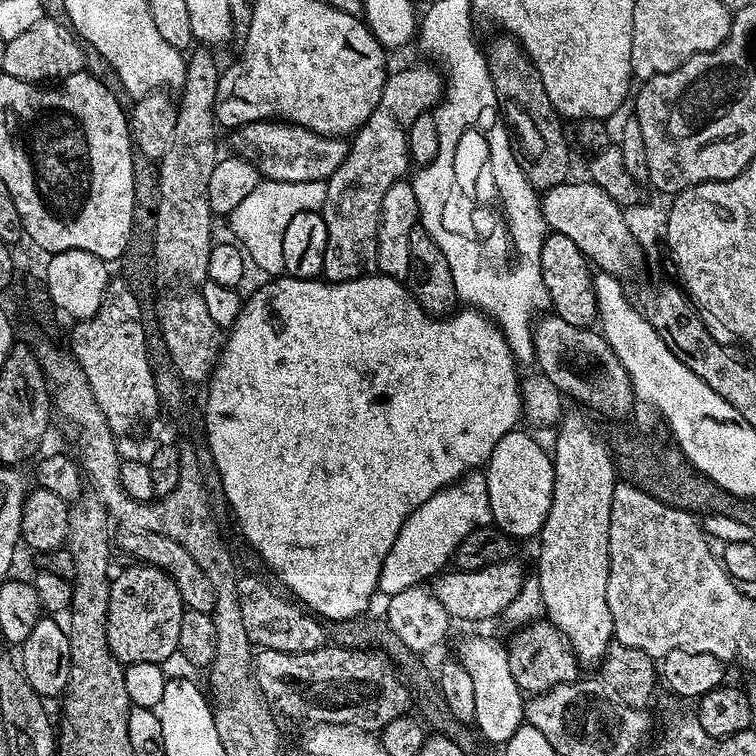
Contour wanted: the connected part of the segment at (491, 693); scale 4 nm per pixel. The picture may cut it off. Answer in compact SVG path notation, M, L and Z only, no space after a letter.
M468 636L460 644L459 664L470 674L471 684L474 685L475 701L475 727L480 727L480 732L492 744L503 746L511 738L519 727L526 721L524 719L524 705L526 703L525 693L521 692L518 682L514 682L514 674L510 674L510 658L508 649L503 643L491 640L488 636Z

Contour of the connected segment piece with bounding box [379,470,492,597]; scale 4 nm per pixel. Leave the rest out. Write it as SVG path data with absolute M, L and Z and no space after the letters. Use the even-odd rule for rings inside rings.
M480 470L469 472L464 479L457 480L422 502L422 506L406 518L402 530L398 530L398 538L394 538L394 546L386 554L386 562L382 562L379 591L390 597L431 581L449 567L458 542L462 542L466 534L491 524L486 475Z

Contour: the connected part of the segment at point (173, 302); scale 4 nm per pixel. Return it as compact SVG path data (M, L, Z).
M199 294L166 297L158 307L158 323L178 374L189 385L203 385L211 377L226 343L225 329L219 328L214 318L210 318L204 299Z

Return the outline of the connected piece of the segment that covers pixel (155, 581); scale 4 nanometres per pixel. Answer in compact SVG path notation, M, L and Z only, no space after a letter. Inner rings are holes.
M143 562L133 563L133 568L128 568L120 577L111 581L112 589L110 590L110 606L108 607L108 621L106 622L106 638L110 642L110 650L114 654L114 658L118 658L120 663L127 666L134 663L154 663L162 665L166 662L166 658L170 654L178 651L178 630L182 626L182 614L186 611L182 602L182 594L178 594L178 586L174 586L174 582L160 568L154 568L151 564Z

